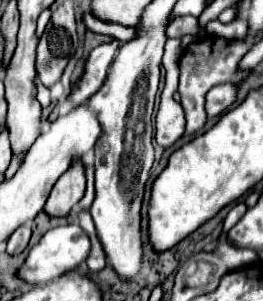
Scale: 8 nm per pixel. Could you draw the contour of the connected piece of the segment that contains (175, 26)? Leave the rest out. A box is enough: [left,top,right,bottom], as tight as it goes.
[167,17,201,37]

